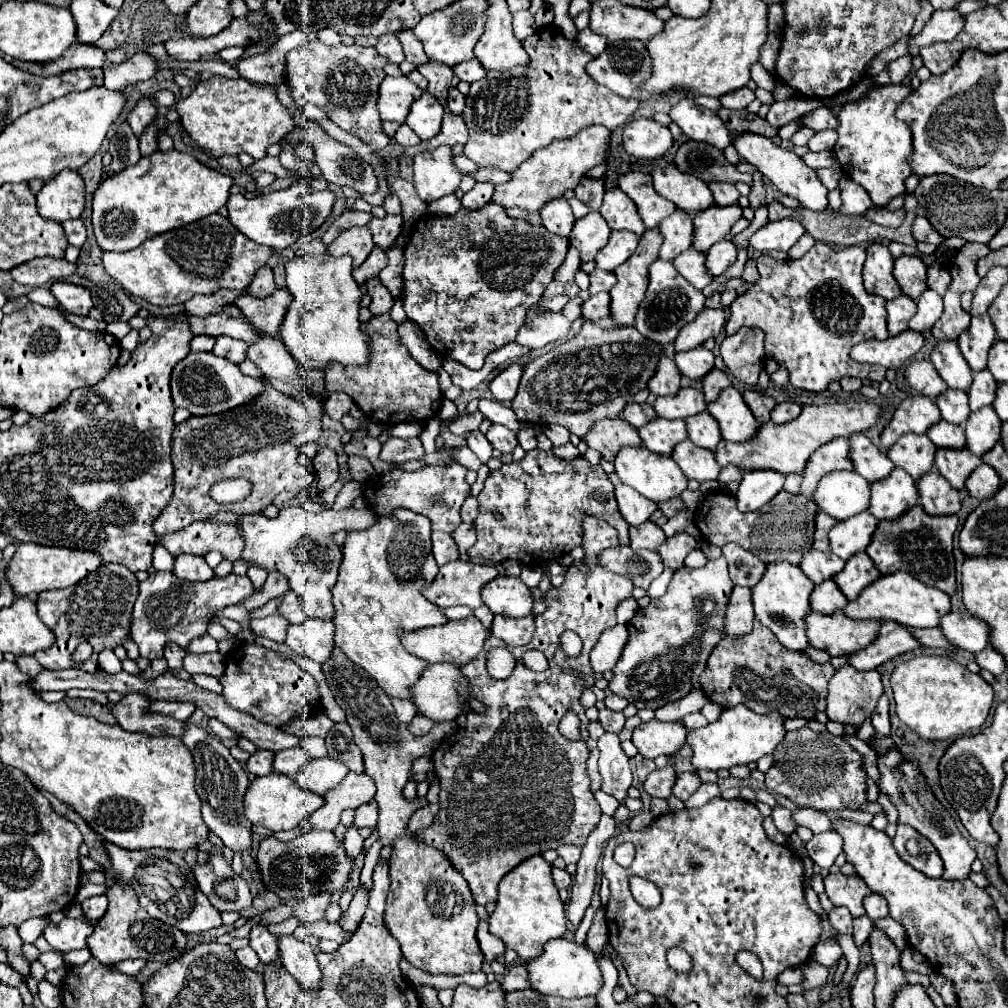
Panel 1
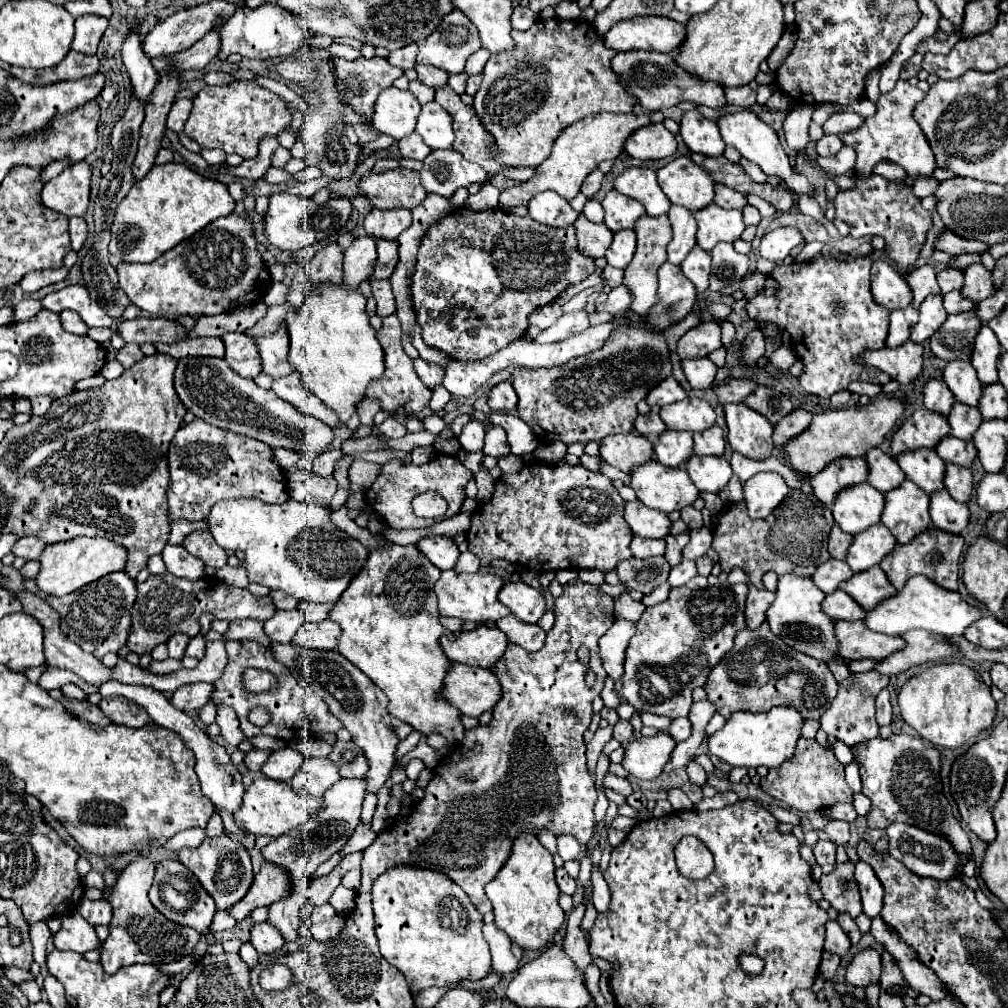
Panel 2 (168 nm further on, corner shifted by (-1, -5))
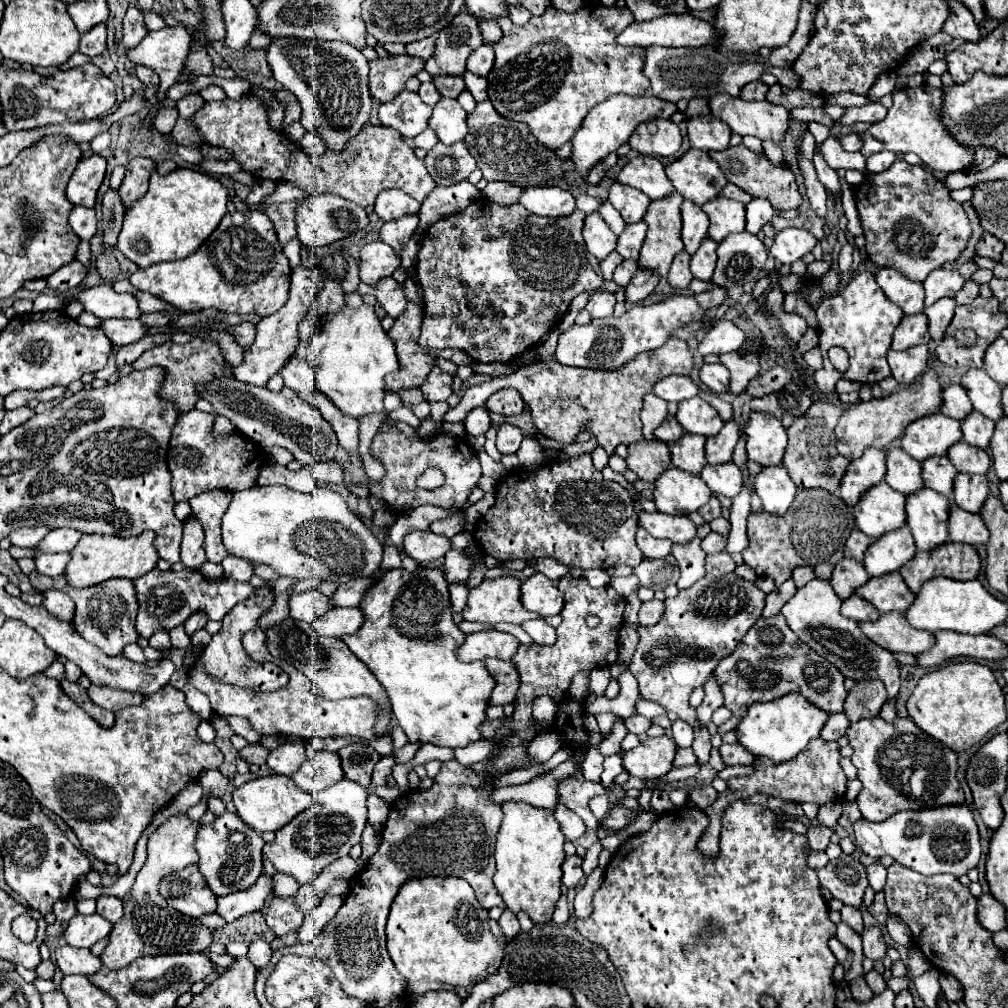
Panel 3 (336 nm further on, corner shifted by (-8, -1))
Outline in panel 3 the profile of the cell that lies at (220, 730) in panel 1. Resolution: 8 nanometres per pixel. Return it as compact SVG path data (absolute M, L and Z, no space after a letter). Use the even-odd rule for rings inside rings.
M202 720L200 726L198 726L198 736L204 742L214 742L216 740L216 730L214 730L214 726L208 720Z

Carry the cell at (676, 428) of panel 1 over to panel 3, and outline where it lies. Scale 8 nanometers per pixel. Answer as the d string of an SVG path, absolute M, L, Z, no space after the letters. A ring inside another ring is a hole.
M684 434L682 438L678 438L672 446L672 464L680 470L692 472L692 474L700 474L706 458L704 458L704 436L692 436L692 434Z

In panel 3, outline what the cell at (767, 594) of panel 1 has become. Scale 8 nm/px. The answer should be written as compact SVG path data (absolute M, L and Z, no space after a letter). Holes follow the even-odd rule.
M814 578L806 586L796 590L796 594L784 604L782 614L784 614L790 630L804 644L808 644L818 656L824 656L828 662L834 662L836 668L840 668L840 672L844 676L848 676L852 680L882 678L886 692L888 692L888 700L894 700L898 694L898 688L900 688L898 662L894 660L894 656L888 650L876 648L876 644L872 644L872 640L868 640L860 632L856 620L844 618L840 614L840 604L842 604L842 600L830 588L830 582Z

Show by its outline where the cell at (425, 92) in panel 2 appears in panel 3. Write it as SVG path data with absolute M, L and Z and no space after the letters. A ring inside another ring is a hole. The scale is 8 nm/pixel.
M432 82L422 84L420 90L418 90L418 94L420 94L420 98L422 98L426 104L430 104L430 106L434 106L434 104L440 100L440 94L438 94L438 90L434 88Z

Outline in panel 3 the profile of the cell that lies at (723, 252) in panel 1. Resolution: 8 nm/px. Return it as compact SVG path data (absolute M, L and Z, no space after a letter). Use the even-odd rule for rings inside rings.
M740 232L728 236L718 246L718 264L712 282L716 286L742 286L758 278L766 262L766 248L758 236Z

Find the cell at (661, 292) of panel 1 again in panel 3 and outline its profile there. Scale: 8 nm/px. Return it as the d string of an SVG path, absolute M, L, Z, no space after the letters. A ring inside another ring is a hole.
M682 250L676 254L674 262L672 262L672 268L670 268L670 274L668 274L668 284L674 288L674 290L684 290L690 286L692 282L692 272L688 268L688 260L690 256Z

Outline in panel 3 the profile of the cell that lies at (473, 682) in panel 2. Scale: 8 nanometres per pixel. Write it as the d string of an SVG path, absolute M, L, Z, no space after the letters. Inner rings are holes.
M488 658L484 660L490 676L496 680L496 688L492 690L490 696L490 704L512 704L516 700L516 692L520 686L520 678L516 672L516 666L512 662L504 662L504 660L496 660L496 658Z

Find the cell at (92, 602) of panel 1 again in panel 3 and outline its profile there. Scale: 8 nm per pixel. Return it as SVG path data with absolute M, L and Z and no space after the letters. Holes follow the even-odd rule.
M32 572L30 574L30 584L38 590L48 590L48 588L58 588L62 592L66 592L74 604L76 604L76 618L74 618L74 628L76 632L90 644L98 646L102 652L106 652L108 656L118 656L122 654L126 644L132 644L138 640L136 628L134 628L134 620L136 620L136 610L138 610L138 602L136 602L136 590L134 590L134 582L128 578L110 578L104 580L96 586L90 588L70 588L66 584L62 584L62 576L50 578L44 576L40 572Z

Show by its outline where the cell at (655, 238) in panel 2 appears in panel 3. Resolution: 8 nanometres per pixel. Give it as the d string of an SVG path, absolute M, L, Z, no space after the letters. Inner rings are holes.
M674 192L664 200L654 200L644 214L644 222L648 224L648 234L640 250L638 266L644 270L652 270L658 276L666 276L672 264L672 258L684 248L680 238L682 218L680 204L682 196Z

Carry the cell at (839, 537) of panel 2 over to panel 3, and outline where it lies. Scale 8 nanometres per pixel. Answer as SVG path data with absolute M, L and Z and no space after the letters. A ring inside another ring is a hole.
M854 528L850 532L850 536L848 536L848 540L846 540L844 556L846 558L854 558L854 560L862 560L868 544L872 544L872 538L870 536L864 536L858 528Z

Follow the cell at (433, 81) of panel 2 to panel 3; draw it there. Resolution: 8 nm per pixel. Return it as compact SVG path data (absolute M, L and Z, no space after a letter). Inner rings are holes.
M442 74L436 76L434 78L434 86L444 98L456 98L466 88L462 76L446 76L446 74L444 76Z

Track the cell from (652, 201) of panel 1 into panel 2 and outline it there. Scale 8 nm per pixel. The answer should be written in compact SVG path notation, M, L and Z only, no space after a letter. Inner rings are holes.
M627 168L615 178L615 190L639 200L649 216L667 214L671 208L671 202L659 188L657 176L651 168Z

